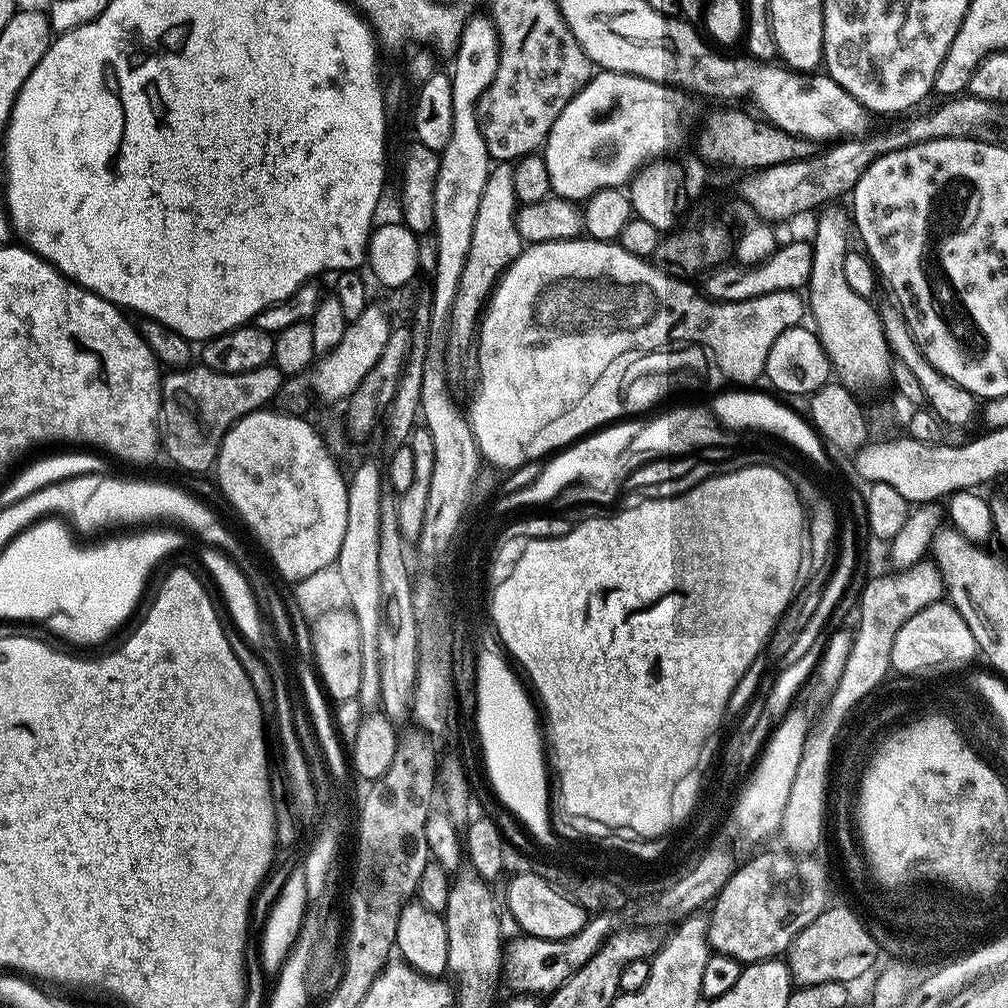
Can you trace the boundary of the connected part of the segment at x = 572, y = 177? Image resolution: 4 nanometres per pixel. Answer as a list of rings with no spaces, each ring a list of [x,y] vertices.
[[[597,71],[591,82],[569,102],[566,110],[558,114],[544,141],[542,155],[546,171],[550,173],[553,193],[563,200],[583,202],[598,190],[624,188],[645,165],[659,161],[668,156],[668,151],[676,152],[683,146],[696,120],[695,102],[682,88],[671,88],[669,84],[650,82],[621,72]]]

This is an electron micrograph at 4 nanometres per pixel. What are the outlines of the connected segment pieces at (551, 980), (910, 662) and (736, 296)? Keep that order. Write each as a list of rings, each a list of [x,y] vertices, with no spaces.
[[[597,913],[593,915],[587,922],[586,926],[578,932],[571,935],[570,938],[562,938],[561,940],[547,940],[546,938],[538,938],[537,936],[517,935],[516,942],[506,950],[506,976],[517,984],[519,991],[524,994],[551,994],[557,988],[562,987],[568,979],[573,976],[578,969],[586,964],[597,953],[598,949],[619,929],[619,917],[615,913]]]
[[[933,606],[918,610],[918,614],[905,622],[902,630],[898,630],[890,654],[891,671],[912,676],[915,672],[944,668],[947,664],[964,664],[967,660],[977,659],[977,656],[974,634],[970,634],[970,626],[966,626],[962,614],[951,606]]]
[[[793,238],[788,245],[777,247],[776,251],[760,264],[747,266],[739,262],[725,262],[709,271],[703,277],[703,295],[717,302],[726,300],[749,300],[762,294],[794,292],[803,289],[810,278],[812,246],[807,239]]]

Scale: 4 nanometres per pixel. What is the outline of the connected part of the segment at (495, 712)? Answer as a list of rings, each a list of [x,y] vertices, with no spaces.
[[[481,655],[476,666],[477,706],[474,726],[480,735],[478,748],[482,753],[482,768],[484,772],[488,771],[487,783],[496,800],[519,821],[524,832],[534,836],[536,842],[552,844],[556,836],[552,833],[552,820],[548,817],[550,772],[546,767],[542,728],[536,725],[537,709],[533,697],[524,693],[520,685],[521,677],[516,677],[508,669],[509,661],[503,655],[500,656]]]

